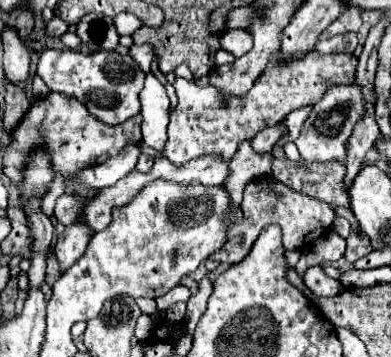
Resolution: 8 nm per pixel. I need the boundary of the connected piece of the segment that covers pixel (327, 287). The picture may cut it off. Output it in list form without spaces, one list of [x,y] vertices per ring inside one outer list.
[[[313,266],[305,272],[303,276],[303,282],[307,284],[309,290],[313,290],[317,296],[335,296],[343,290],[341,282],[329,278],[321,266]]]

